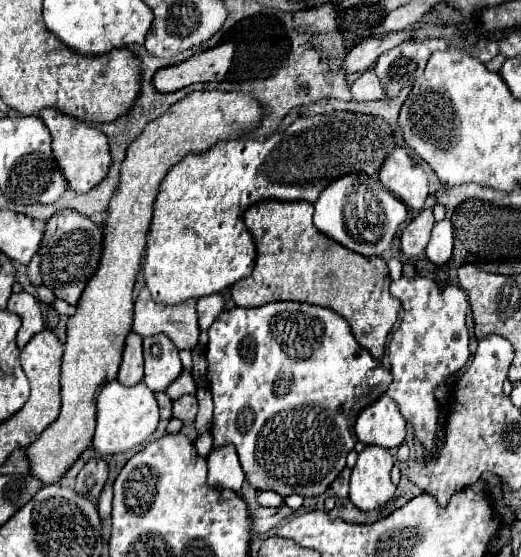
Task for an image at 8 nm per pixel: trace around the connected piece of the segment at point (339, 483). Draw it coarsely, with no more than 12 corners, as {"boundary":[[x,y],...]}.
{"boundary":[[344,468],[342,474],[334,480],[332,490],[336,496],[348,496],[350,468]]}

